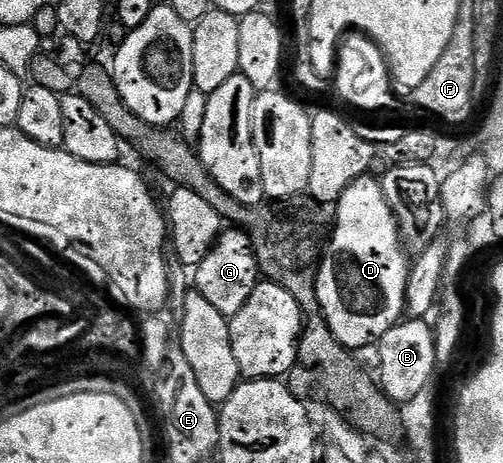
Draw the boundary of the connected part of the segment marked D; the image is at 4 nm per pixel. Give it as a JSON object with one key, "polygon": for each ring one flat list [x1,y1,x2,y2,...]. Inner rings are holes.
{"polygon":[[364,176,353,180,339,201,333,206,333,225,326,243,317,276,317,300,323,319,329,324,333,336,352,352,362,346,374,347,385,332,404,317,407,304,407,272,409,255,399,239,399,225,385,200,382,181,378,177]]}

